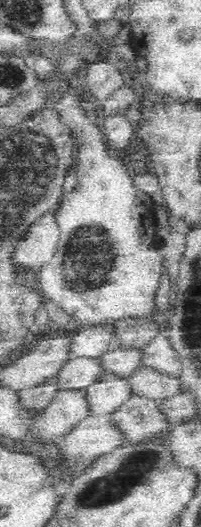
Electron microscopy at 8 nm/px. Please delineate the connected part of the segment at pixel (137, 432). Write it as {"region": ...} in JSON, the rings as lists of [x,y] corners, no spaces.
{"region":[[[131,396],[110,413],[112,426],[121,434],[122,443],[134,444],[170,428],[158,410],[157,401]]]}

